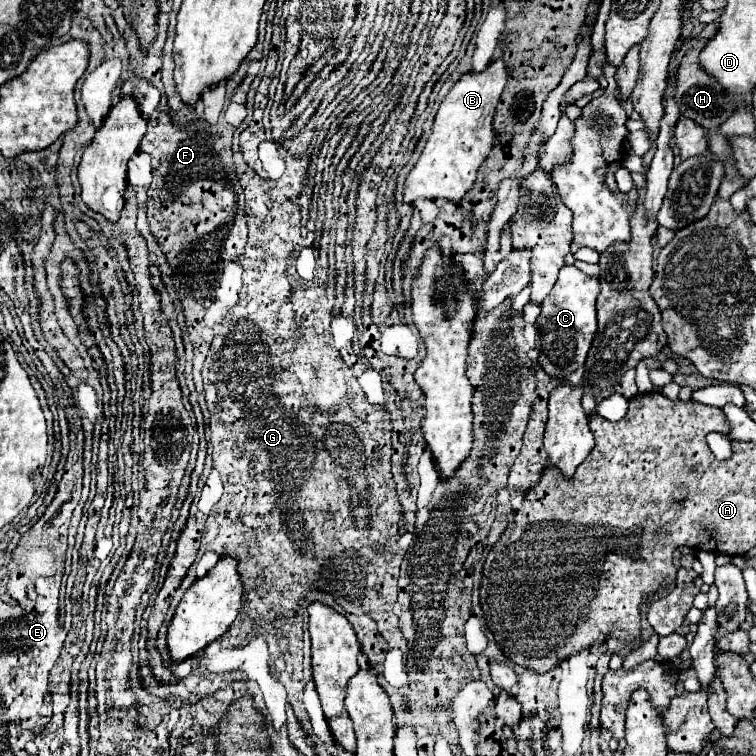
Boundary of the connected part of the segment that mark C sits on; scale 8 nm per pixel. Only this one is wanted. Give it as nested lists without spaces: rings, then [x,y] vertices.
[[[563,266],[559,278],[549,292],[549,296],[541,304],[541,316],[535,324],[537,328],[537,350],[539,350],[539,366],[547,376],[565,382],[571,372],[583,366],[585,356],[591,348],[597,316],[595,316],[595,300],[599,294],[599,280],[583,274],[575,266]]]

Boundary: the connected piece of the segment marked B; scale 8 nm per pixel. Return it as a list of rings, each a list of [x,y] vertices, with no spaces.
[[[503,60],[491,62],[479,74],[461,76],[447,96],[441,100],[437,116],[431,126],[429,140],[411,168],[403,184],[403,200],[413,204],[419,198],[429,200],[461,200],[463,194],[473,186],[477,168],[487,158],[493,146],[493,114],[499,102],[499,96],[505,88],[507,70]]]

